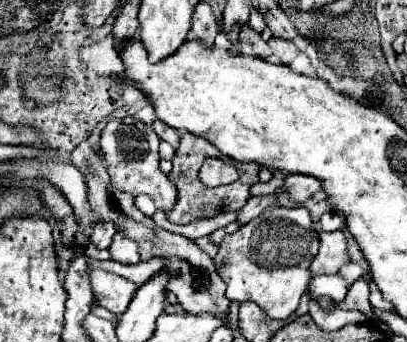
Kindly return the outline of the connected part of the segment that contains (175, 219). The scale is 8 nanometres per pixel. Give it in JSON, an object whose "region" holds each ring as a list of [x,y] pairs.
{"region":[[[183,134],[181,136],[181,144],[179,148],[175,150],[175,156],[173,156],[173,170],[169,174],[169,180],[175,184],[177,188],[177,202],[175,206],[167,212],[167,220],[173,222],[173,224],[189,224],[193,220],[201,220],[201,218],[213,218],[221,212],[229,212],[229,210],[239,210],[243,208],[243,204],[247,202],[249,198],[249,188],[259,180],[257,174],[259,174],[259,164],[255,162],[249,162],[249,164],[239,164],[239,162],[233,162],[237,172],[239,172],[239,180],[225,186],[225,188],[207,188],[201,184],[201,180],[197,178],[197,172],[203,164],[205,158],[221,158],[223,162],[233,162],[229,160],[227,156],[223,156],[211,142],[207,142],[205,138],[201,136],[195,136],[195,134]]]}

